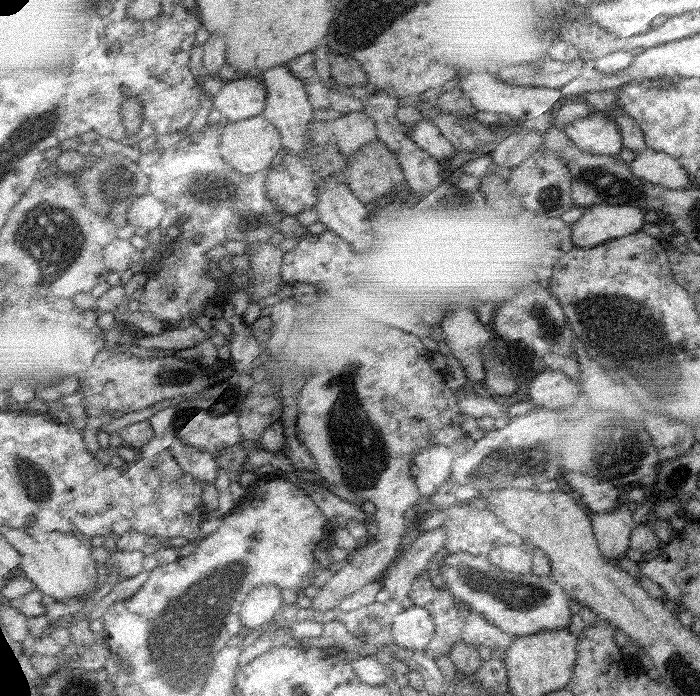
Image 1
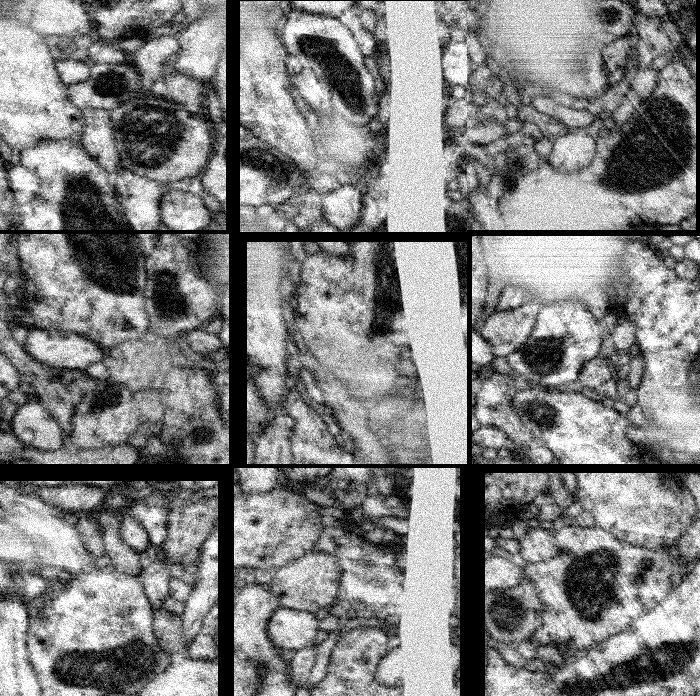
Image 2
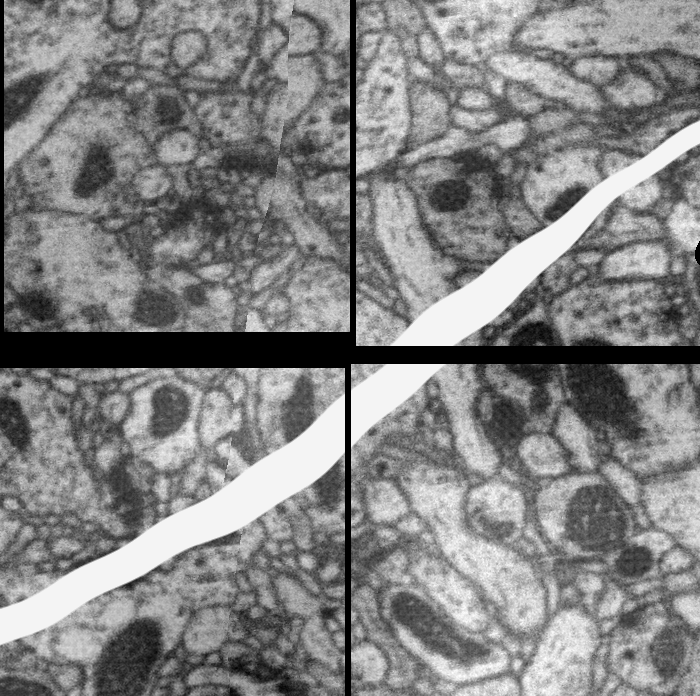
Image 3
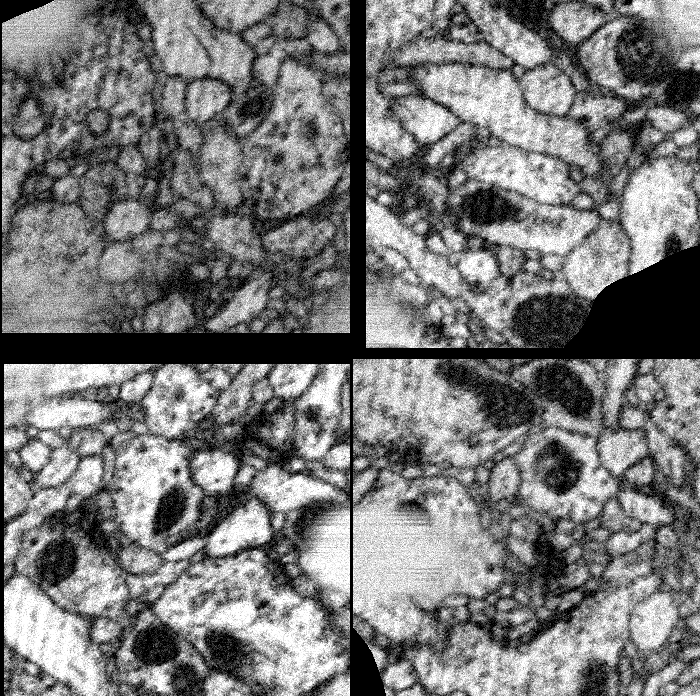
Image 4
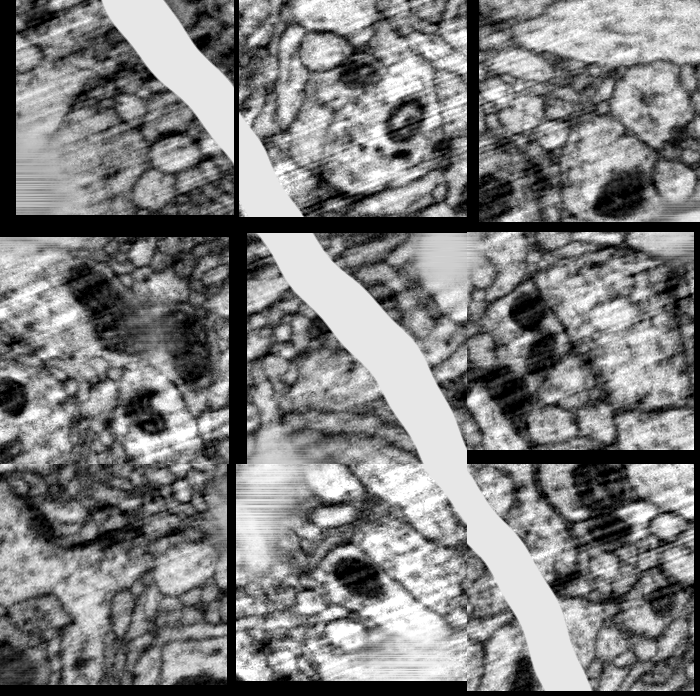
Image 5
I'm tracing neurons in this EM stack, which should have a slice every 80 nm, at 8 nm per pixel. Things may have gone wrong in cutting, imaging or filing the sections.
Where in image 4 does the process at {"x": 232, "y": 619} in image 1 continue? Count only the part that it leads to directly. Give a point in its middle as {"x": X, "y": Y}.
{"x": 574, "y": 660}

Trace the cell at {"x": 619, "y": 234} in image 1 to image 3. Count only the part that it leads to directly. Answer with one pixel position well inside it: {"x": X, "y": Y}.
{"x": 646, "y": 259}

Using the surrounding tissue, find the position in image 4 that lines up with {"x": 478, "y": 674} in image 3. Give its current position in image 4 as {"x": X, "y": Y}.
{"x": 581, "y": 240}

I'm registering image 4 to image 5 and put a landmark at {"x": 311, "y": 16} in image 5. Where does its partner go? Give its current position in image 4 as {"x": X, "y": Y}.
{"x": 182, "y": 70}

